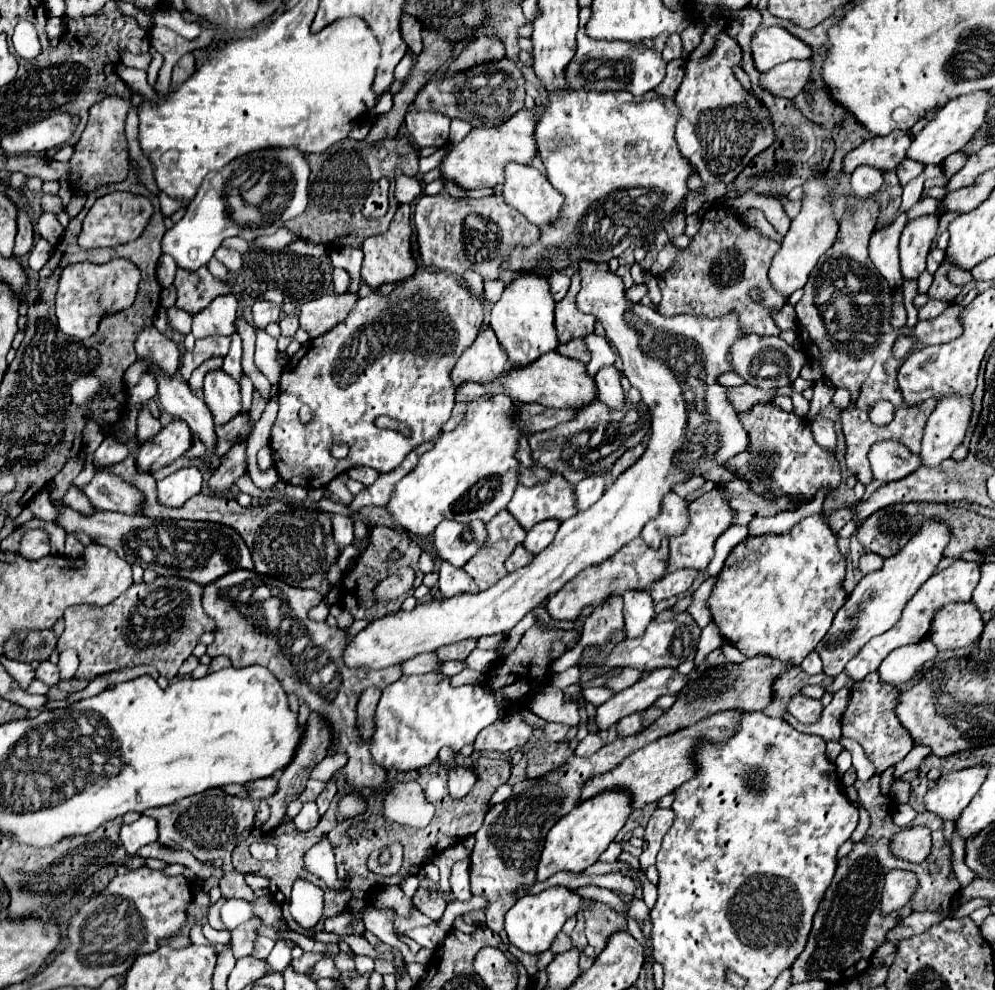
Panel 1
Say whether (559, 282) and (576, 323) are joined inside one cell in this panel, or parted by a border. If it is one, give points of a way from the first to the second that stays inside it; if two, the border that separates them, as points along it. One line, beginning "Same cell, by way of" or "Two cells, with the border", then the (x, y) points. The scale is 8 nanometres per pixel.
Two cells, with the border (556, 301), (561, 301), (567, 295), (571, 283), (570, 276)

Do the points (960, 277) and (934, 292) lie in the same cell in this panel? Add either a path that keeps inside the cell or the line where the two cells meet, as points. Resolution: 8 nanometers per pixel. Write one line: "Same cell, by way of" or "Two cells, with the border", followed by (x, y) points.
Two cells, with the border (955, 267), (947, 272), (947, 276), (952, 284), (956, 284), (956, 286), (961, 287)

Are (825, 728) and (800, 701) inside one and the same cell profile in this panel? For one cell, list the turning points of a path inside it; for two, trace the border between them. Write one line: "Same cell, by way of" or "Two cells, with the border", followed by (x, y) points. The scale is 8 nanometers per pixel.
Two cells, with the border (788, 712), (801, 724), (815, 724), (815, 722), (821, 719), (824, 708)

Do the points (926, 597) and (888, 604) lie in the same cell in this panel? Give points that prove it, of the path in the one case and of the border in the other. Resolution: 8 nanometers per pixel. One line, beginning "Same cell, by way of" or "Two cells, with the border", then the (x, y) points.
Two cells, with the border (844, 670), (845, 666), (874, 637), (884, 634), (896, 625), (905, 604), (936, 573)

